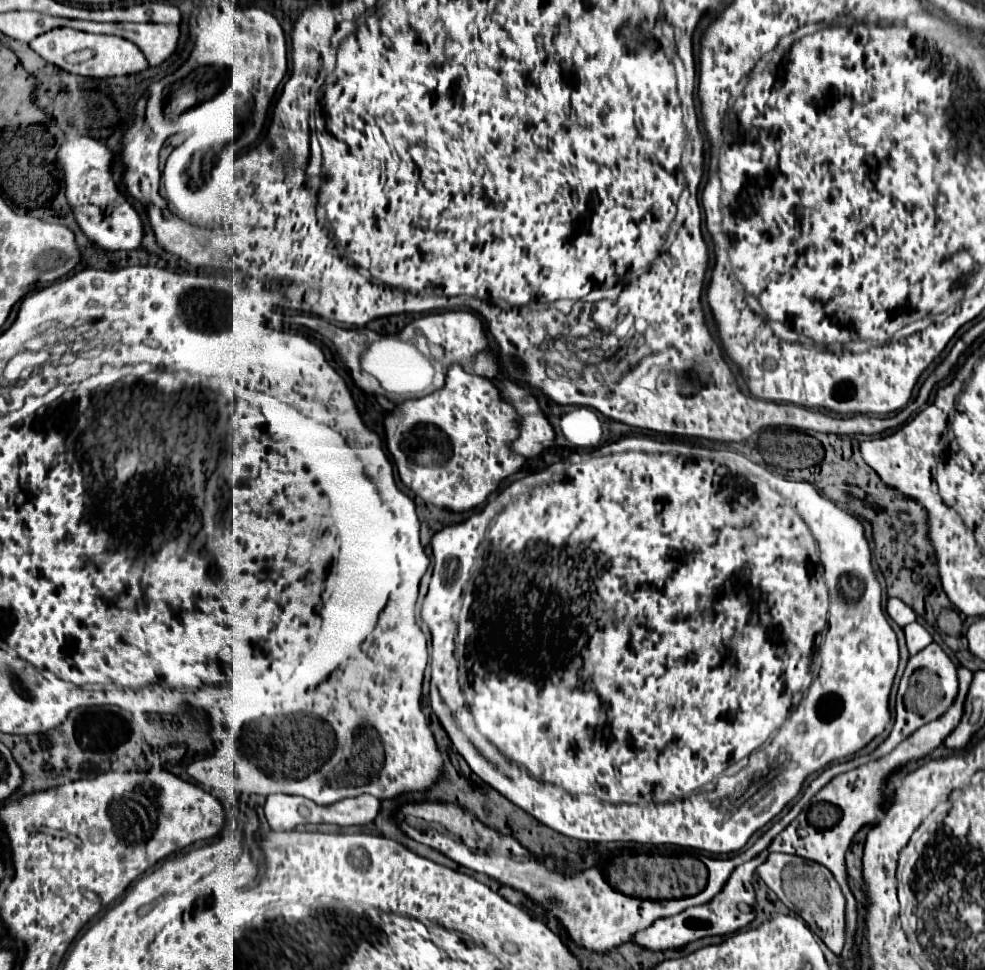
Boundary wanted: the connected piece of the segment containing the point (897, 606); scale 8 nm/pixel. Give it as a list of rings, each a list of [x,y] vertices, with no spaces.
[[[889,598],[889,602],[887,602],[887,614],[903,628],[903,626],[907,626],[907,624],[911,624],[915,618],[917,618],[917,614],[903,602],[903,600],[897,600],[897,598]]]

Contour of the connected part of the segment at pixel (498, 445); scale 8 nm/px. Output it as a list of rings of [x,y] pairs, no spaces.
[[[451,366],[445,388],[417,400],[407,400],[385,418],[387,448],[395,458],[403,484],[409,486],[417,496],[439,508],[465,512],[483,504],[489,494],[497,490],[503,478],[511,476],[523,466],[525,458],[511,452],[507,446],[519,434],[515,420],[517,414],[513,406],[499,398],[499,390],[487,378],[467,374],[461,366]]]

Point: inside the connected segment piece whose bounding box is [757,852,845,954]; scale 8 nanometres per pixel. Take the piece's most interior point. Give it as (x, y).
(803, 886)

